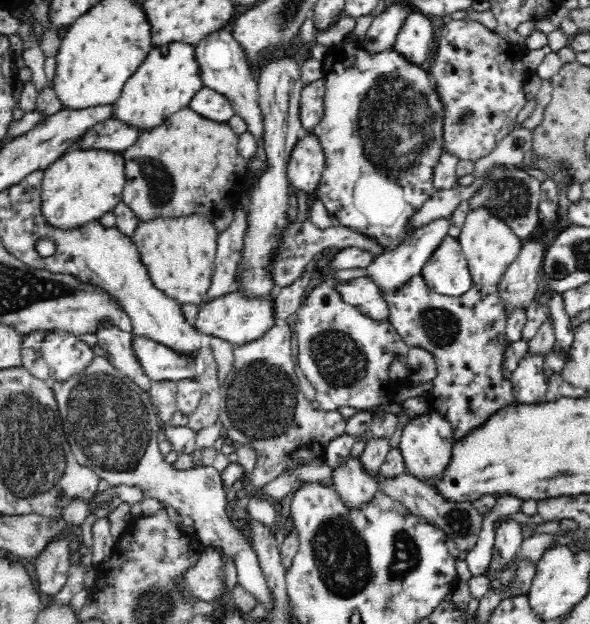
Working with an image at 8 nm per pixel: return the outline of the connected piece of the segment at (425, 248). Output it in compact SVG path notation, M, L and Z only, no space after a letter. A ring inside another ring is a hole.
M437 218L423 227L413 230L395 249L387 250L374 259L373 263L367 267L365 275L371 277L375 284L381 288L381 293L387 290L394 290L403 282L409 281L415 274L422 274L425 263L429 261L433 253L438 249L443 239L449 235L449 223L447 218Z

